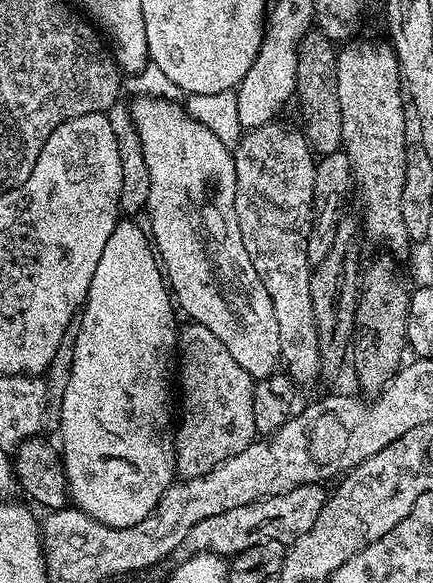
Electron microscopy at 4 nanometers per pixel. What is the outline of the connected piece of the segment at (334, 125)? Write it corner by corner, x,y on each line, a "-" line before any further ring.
310,31
302,38
298,47
298,77
296,100
301,100
301,117
305,120
303,132
309,141
309,148
314,154
324,155
334,153
342,148
343,139
343,115
339,115
339,87
337,86
337,55
338,50
333,49
333,45
321,31

